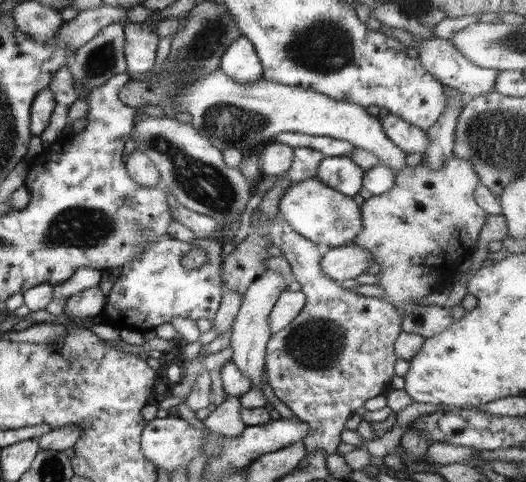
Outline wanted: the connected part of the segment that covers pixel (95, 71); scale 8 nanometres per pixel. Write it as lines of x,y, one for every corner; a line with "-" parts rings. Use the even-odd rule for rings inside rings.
122,23
104,26
102,30
90,42
81,46
74,54
67,58
66,66
73,76
73,88
79,94
80,99
86,98
86,94
93,88
104,84
115,74
127,72
127,62
123,49
125,43
125,31

